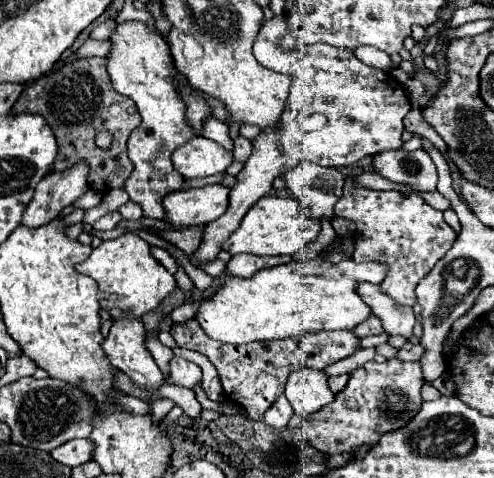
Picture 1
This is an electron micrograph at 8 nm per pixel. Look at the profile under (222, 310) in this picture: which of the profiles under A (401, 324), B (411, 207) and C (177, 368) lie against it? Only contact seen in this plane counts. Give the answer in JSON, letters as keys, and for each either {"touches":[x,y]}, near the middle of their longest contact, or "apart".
{"A":{"touches":[361,295]},"B":{"touches":[373,261]},"C":"apart"}

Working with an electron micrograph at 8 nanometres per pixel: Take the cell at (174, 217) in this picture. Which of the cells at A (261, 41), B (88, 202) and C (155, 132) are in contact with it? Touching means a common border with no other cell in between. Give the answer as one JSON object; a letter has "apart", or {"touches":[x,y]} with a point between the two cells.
{"A":{"touches":[224,212]},"B":"apart","C":{"touches":[162,200]}}

